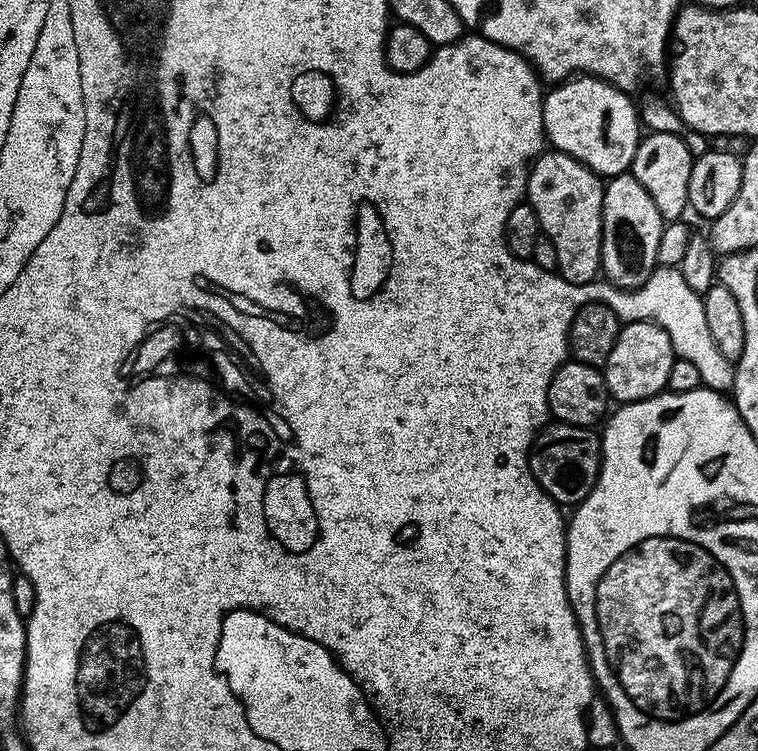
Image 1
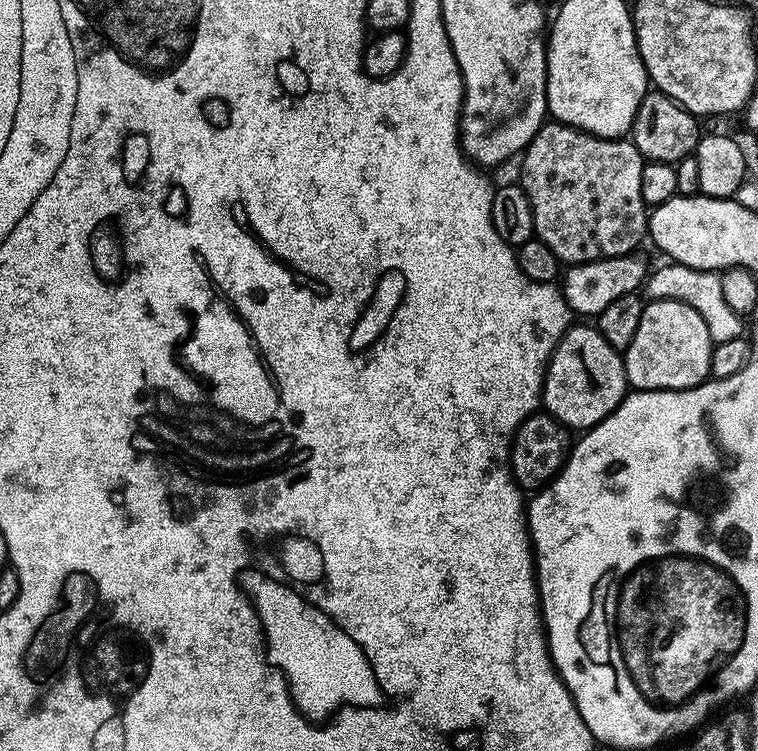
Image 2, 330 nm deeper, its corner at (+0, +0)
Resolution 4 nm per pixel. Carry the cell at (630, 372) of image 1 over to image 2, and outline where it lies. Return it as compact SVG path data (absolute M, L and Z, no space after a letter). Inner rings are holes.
M649 299L634 342L622 354L628 383L642 392L697 388L709 379L712 345L710 330L706 330L706 322L694 306L686 306L681 300Z

